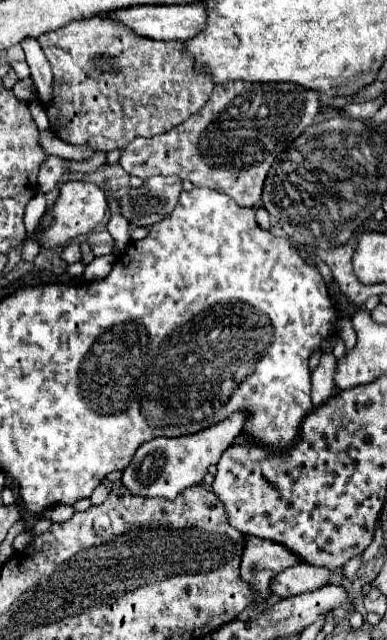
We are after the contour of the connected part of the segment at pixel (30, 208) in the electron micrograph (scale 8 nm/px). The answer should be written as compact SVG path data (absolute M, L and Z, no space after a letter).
M37 193L37 197L29 201L29 205L27 205L27 209L25 209L25 217L23 217L26 232L29 233L29 235L35 233L37 223L39 223L39 219L43 217L45 211L47 211L47 207L45 207L45 195Z

